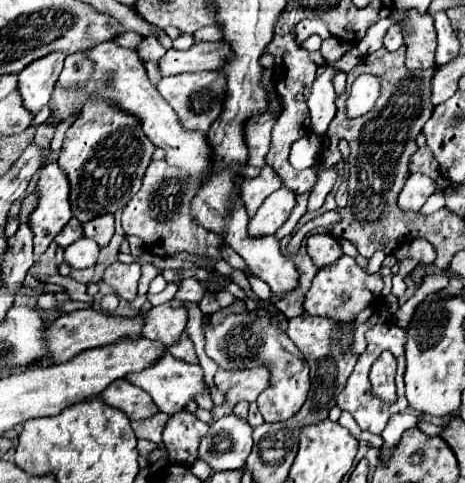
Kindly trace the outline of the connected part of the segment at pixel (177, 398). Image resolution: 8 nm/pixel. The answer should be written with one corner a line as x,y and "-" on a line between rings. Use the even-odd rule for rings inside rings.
166,351
166,355
162,355
162,359
158,359
158,363
154,363
152,367
142,369
142,371
136,371
136,373
130,373
130,375
126,375
124,379
130,381
132,385
138,385
140,389
144,389
144,391
152,397
152,401
156,403
158,411
170,413
170,415
172,415
174,411
182,411
188,401
192,401
198,393
206,391
202,367
200,367
200,365
190,365
190,363
186,363
186,361
180,361
180,359
172,357
168,351

